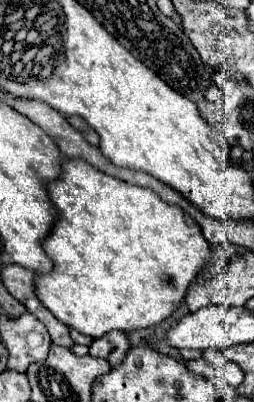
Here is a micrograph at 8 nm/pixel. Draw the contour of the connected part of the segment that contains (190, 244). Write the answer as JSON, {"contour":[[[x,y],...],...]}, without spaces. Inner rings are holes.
{"contour":[[[64,159],[60,165],[60,177],[56,177],[54,181],[48,181],[48,197],[52,201],[52,205],[56,207],[56,215],[58,221],[52,225],[52,231],[48,233],[48,237],[42,241],[42,249],[46,251],[46,255],[52,259],[52,271],[50,273],[36,273],[34,275],[34,293],[40,299],[40,303],[52,311],[52,315],[62,321],[68,327],[74,327],[76,331],[80,331],[82,335],[88,337],[102,337],[104,333],[112,331],[112,329],[120,329],[120,331],[134,331],[134,329],[142,329],[142,327],[152,327],[158,325],[160,321],[164,321],[172,311],[178,309],[180,301],[184,299],[190,283],[194,281],[196,273],[202,271],[206,267],[206,263],[210,261],[210,245],[208,241],[202,237],[200,227],[196,225],[196,221],[192,221],[192,217],[188,217],[180,207],[176,205],[168,205],[164,203],[156,193],[152,193],[152,189],[146,187],[138,187],[138,185],[128,185],[126,181],[120,181],[116,177],[108,177],[106,173],[100,173],[96,167],[88,165],[84,159]]]}

